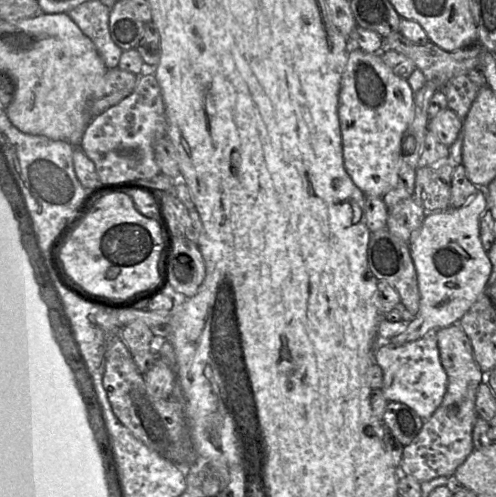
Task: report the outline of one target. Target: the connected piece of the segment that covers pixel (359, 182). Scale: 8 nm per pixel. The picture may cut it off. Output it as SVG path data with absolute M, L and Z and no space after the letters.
M359 48L349 51L339 92L338 119L341 132L344 168L353 183L362 191L365 196L383 198L396 184L397 172L399 168L401 139L405 130L410 125L413 117L414 94L415 93L412 91L408 81L395 75L392 70L383 62L380 53L367 53Z

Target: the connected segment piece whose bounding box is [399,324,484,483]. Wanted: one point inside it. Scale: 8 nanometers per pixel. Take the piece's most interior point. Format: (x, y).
(445, 441)

